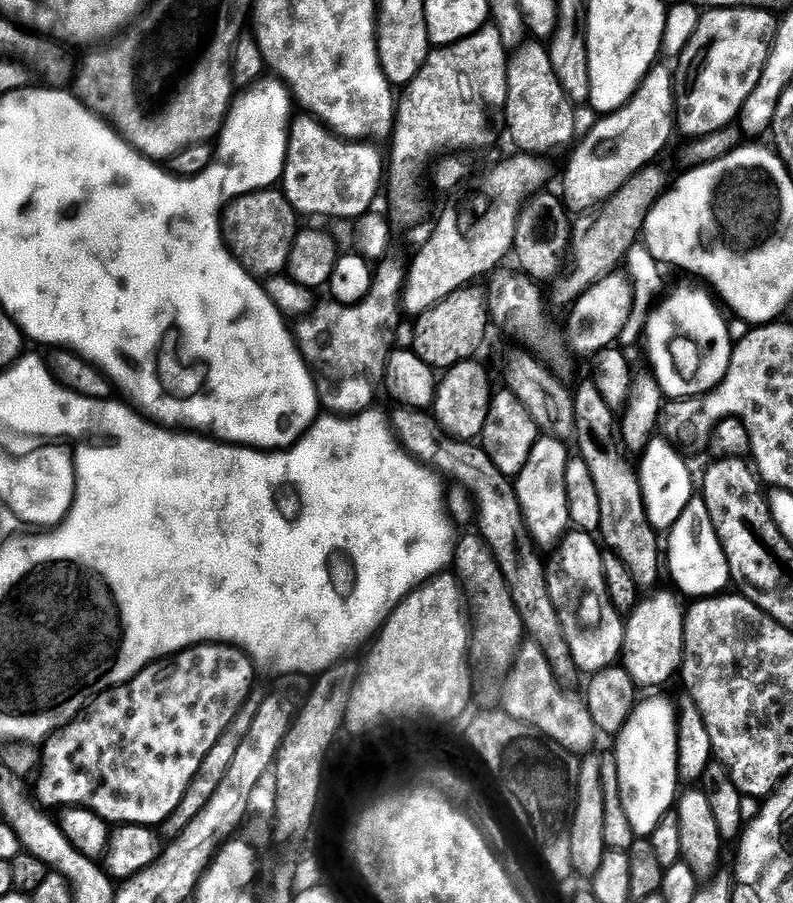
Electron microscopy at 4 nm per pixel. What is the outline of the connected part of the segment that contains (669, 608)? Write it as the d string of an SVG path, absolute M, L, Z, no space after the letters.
M660 591L645 595L626 616L622 667L628 671L630 678L634 678L637 689L640 690L660 690L663 684L671 682L672 676L674 680L679 673L680 663L684 661L685 609L682 604L680 608L681 597L675 591Z

